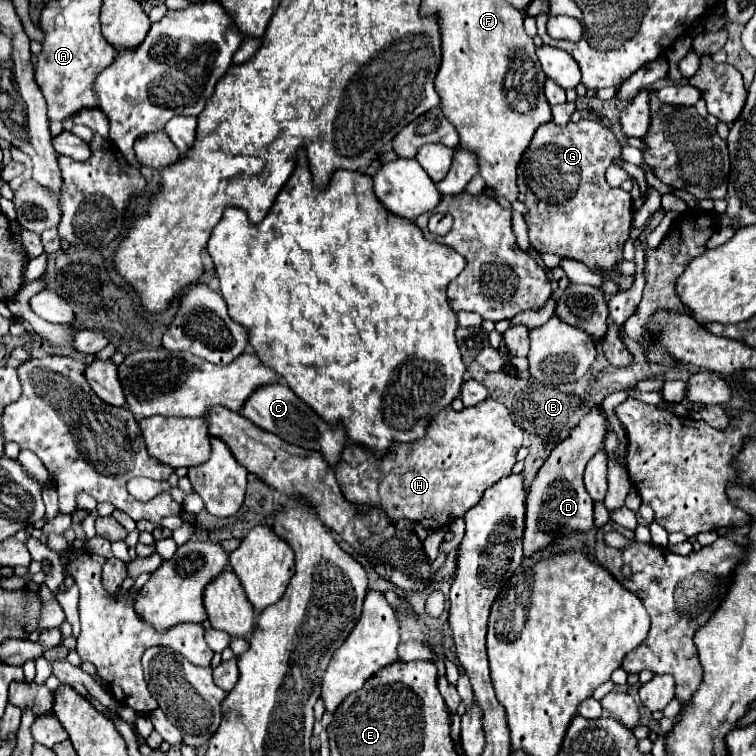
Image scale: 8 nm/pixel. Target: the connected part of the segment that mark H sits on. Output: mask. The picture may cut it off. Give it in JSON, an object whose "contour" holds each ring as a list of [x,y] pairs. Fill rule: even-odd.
{"contour":[[[486,398],[472,408],[462,408],[460,412],[452,410],[452,406],[442,408],[426,428],[426,434],[422,438],[414,442],[394,442],[394,446],[390,446],[390,450],[386,450],[382,456],[374,456],[374,452],[368,452],[360,444],[350,442],[344,448],[334,472],[340,490],[350,504],[368,508],[380,506],[392,524],[396,524],[400,518],[408,518],[412,522],[420,522],[426,530],[438,530],[464,516],[466,510],[480,502],[486,488],[512,474],[512,468],[518,462],[516,454],[520,446],[522,430],[512,422],[506,406],[492,398]]]}

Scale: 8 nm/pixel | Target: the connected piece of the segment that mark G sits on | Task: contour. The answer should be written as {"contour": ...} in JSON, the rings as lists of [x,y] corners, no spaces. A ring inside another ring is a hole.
{"contour":[[[594,120],[568,122],[558,126],[554,122],[542,124],[526,152],[522,154],[522,162],[518,166],[518,200],[526,204],[526,224],[530,234],[530,244],[538,252],[552,252],[562,258],[572,258],[590,266],[596,274],[604,276],[600,268],[612,270],[618,262],[622,262],[622,248],[628,240],[632,228],[632,196],[622,188],[612,188],[606,182],[606,168],[620,160],[622,146],[612,134],[610,128],[602,126]]]}

